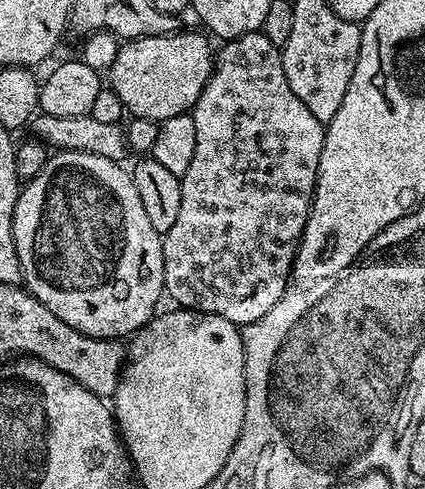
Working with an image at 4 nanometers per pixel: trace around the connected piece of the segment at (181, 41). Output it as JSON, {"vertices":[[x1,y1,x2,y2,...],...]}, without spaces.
{"vertices":[[179,29,170,35,128,39,119,46,108,70,108,87,120,97,133,118,161,121,193,112,200,93,204,93,204,85,214,72,216,58,212,47,210,51,211,40,198,31]]}

